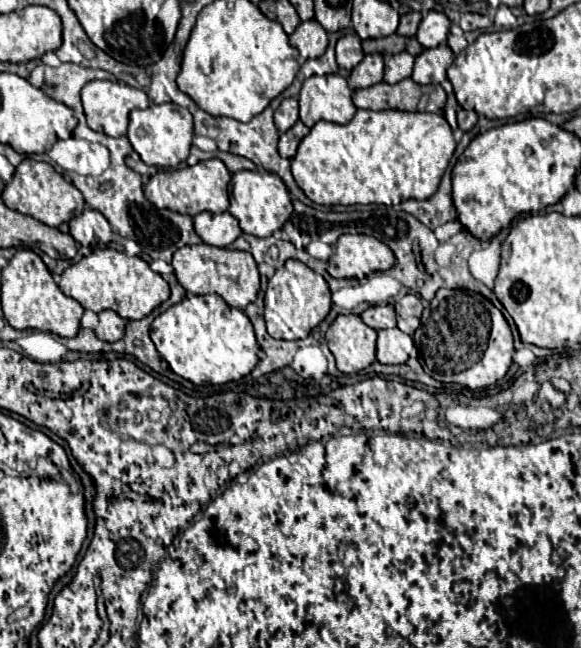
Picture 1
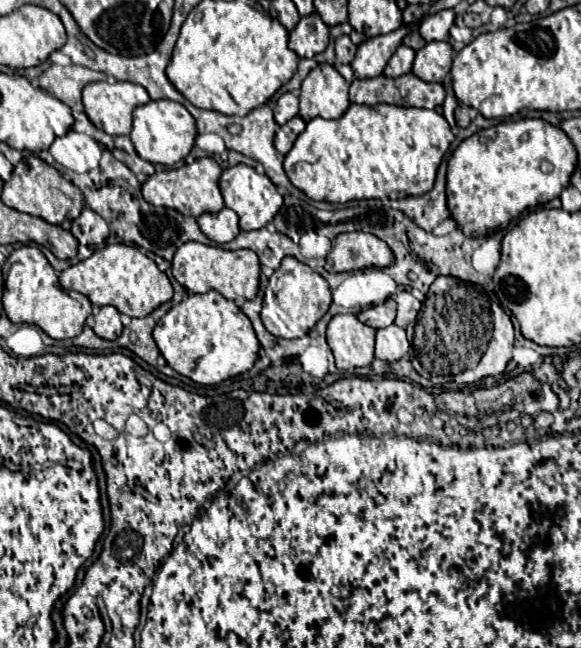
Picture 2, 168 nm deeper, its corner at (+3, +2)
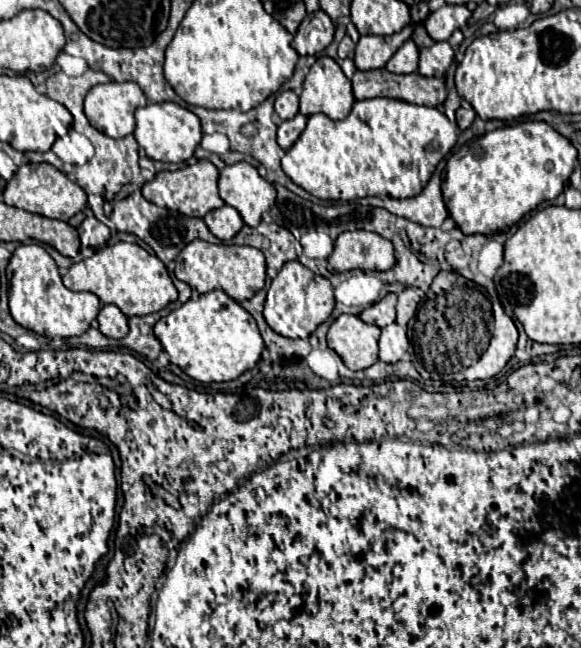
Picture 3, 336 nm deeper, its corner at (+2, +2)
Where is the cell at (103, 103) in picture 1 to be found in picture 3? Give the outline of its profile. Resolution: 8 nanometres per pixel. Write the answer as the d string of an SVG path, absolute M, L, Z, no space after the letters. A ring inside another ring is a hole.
M109 81L105 85L95 85L85 97L85 115L89 123L113 137L125 137L135 129L135 109L147 103L141 87L137 83Z

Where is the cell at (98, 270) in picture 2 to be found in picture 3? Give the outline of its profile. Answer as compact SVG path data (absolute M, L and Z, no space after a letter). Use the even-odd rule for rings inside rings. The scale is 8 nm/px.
M115 243L99 249L93 257L83 259L69 267L63 283L71 291L91 291L101 303L117 305L127 317L157 313L169 303L177 301L177 289L157 255L147 253L137 243Z

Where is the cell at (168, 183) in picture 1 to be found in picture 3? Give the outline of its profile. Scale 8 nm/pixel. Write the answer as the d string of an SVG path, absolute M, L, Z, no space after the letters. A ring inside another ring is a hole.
M197 161L195 165L187 165L177 171L157 173L153 181L143 185L143 197L157 207L167 207L171 211L179 211L187 217L205 217L209 211L223 207L223 199L217 193L217 177L219 171L209 161Z

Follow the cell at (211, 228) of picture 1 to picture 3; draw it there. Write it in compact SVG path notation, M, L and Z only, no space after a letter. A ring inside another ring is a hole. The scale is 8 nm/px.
M229 205L205 215L205 223L209 231L221 241L231 241L237 235L237 231L241 231L241 227L245 225L241 215Z

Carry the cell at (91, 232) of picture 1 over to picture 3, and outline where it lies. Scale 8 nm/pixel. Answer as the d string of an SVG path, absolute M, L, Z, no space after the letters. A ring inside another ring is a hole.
M85 209L85 219L79 225L79 238L82 245L85 247L101 247L107 243L111 236L109 227L95 219L95 215Z

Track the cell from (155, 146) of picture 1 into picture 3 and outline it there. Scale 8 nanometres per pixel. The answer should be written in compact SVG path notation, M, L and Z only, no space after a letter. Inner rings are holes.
M147 103L145 107L135 111L135 121L137 127L133 135L139 147L147 153L147 157L155 161L167 161L167 163L187 161L193 157L193 151L203 137L199 117L177 103Z

